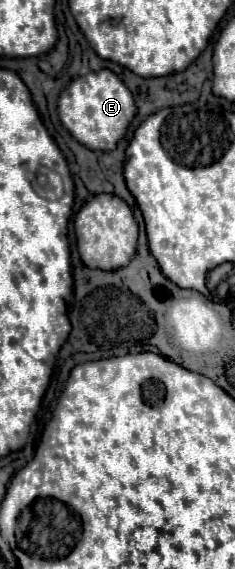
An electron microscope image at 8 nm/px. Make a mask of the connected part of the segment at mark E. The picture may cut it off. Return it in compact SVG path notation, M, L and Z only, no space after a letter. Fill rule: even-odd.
M100 69L88 75L76 77L60 93L58 113L64 127L82 145L94 151L110 151L110 149L116 149L116 143L126 133L132 117L136 114L136 103L128 87L110 69Z

